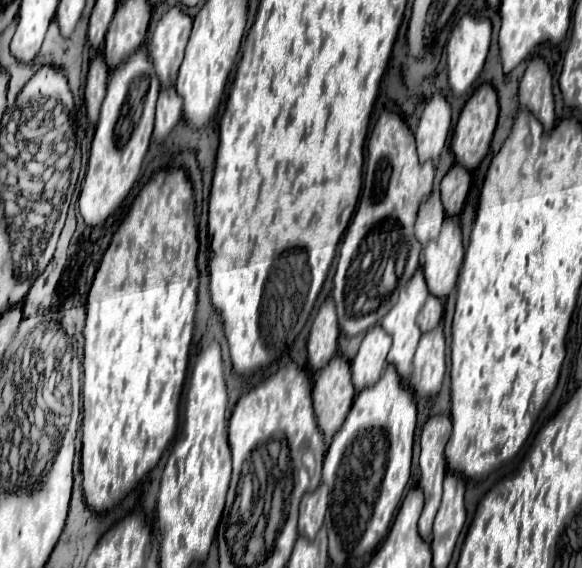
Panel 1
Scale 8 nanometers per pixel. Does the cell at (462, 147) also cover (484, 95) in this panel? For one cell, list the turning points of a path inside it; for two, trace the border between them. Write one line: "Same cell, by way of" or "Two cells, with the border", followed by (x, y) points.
Same cell, by way of (459, 144)

